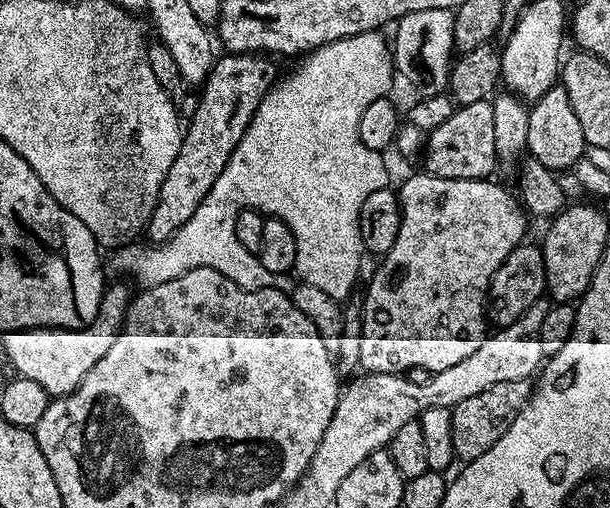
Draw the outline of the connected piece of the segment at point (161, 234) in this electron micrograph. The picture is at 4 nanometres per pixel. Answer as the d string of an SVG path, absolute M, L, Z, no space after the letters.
M224 54L213 64L199 89L200 101L196 104L196 113L189 124L187 121L178 158L174 158L170 170L161 179L158 202L150 214L146 229L151 243L161 245L178 229L186 226L186 222L190 222L190 214L198 210L210 186L214 186L214 178L222 174L222 166L226 166L234 146L242 142L246 126L250 126L262 98L277 79L278 71L271 62L264 54Z

